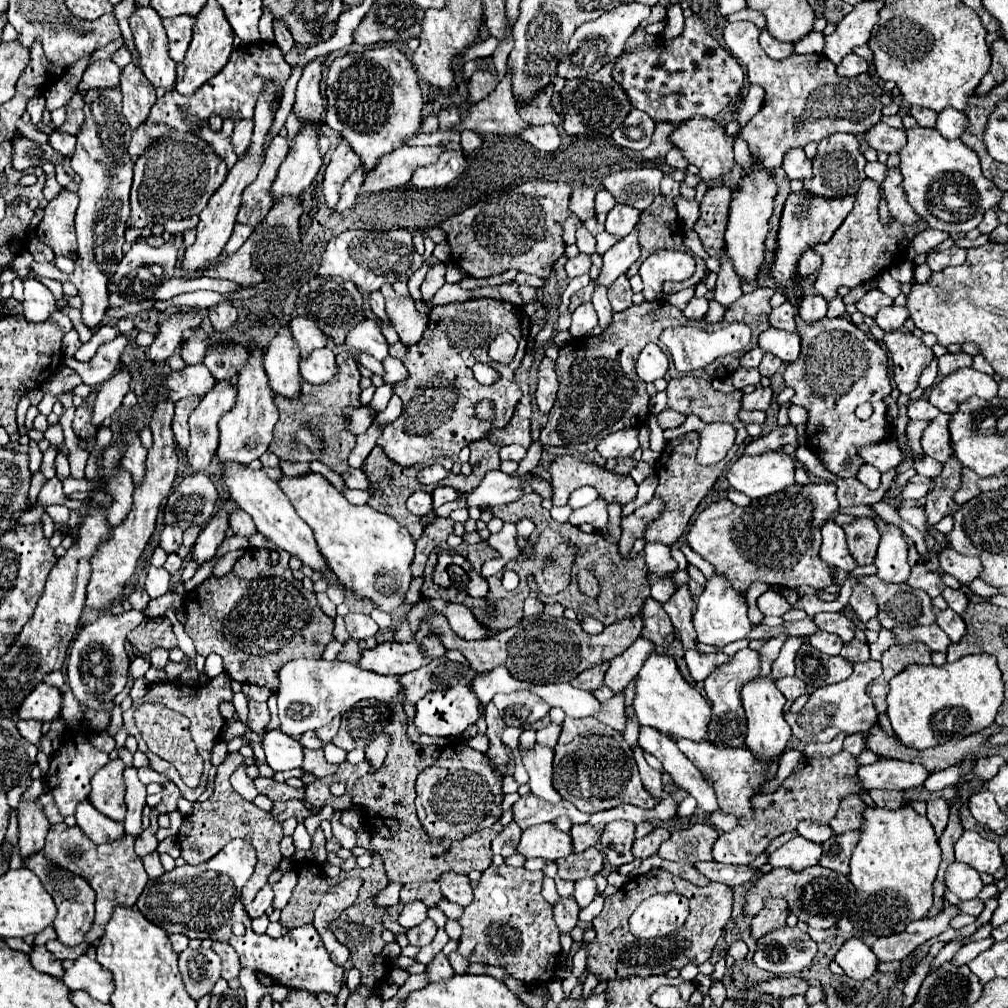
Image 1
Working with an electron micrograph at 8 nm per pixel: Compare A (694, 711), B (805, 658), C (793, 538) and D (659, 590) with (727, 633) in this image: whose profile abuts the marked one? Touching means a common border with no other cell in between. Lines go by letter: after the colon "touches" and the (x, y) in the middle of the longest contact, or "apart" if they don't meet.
A: apart
B: apart
C: touches (729, 584)
D: apart

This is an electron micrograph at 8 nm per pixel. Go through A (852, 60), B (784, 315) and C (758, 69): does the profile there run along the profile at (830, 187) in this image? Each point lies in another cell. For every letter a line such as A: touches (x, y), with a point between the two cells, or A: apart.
A: apart
B: apart
C: touches (841, 132)

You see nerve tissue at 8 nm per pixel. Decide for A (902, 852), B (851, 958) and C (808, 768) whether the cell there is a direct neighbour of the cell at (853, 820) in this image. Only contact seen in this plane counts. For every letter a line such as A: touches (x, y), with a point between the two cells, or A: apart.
A: touches (863, 817)
B: apart
C: touches (839, 806)

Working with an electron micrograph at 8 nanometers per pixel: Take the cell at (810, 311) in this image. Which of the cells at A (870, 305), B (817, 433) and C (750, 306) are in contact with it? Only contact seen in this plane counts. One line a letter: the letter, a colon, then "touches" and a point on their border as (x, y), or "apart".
A: apart
B: touches (812, 322)
C: apart

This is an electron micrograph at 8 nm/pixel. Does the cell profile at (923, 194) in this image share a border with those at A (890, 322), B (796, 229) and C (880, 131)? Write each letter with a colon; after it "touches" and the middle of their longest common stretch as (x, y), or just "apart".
A: apart
B: apart
C: touches (905, 143)

